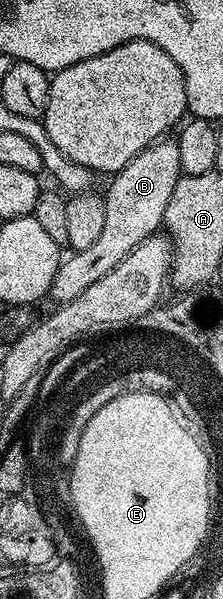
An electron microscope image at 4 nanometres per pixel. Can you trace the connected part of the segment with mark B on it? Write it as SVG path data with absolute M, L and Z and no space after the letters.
M167 135L159 140L153 141L151 145L149 145L144 151L140 151L136 155L136 159L132 159L127 163L124 168L113 174L109 178L110 186L107 187L106 193L104 192L104 200L106 203L106 210L104 211L104 227L100 234L100 239L96 239L96 243L92 243L92 247L88 247L87 249L80 249L74 252L71 252L69 255L70 258L63 260L61 264L58 266L58 274L56 275L56 279L52 283L52 287L50 288L50 292L48 294L49 300L54 300L54 303L58 305L67 305L72 299L76 299L80 295L84 293L84 291L88 291L88 287L92 287L92 282L95 278L102 276L102 273L108 275L112 270L114 270L118 264L126 258L132 251L136 251L136 247L140 247L140 243L144 243L148 238L155 236L163 228L162 220L164 219L164 211L168 207L168 199L172 199L172 190L176 188L176 183L183 177L182 169L180 165L180 147L178 146L177 140L173 136Z

